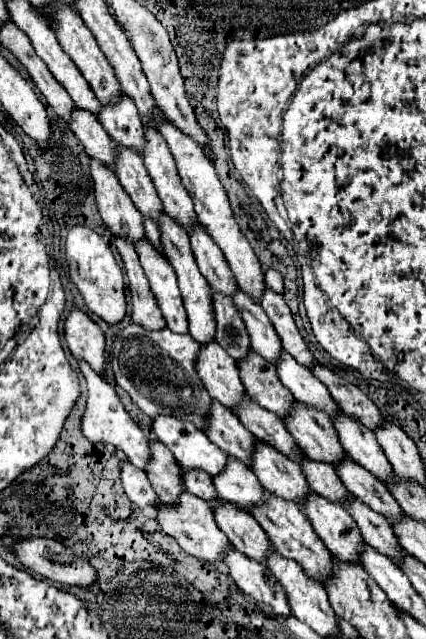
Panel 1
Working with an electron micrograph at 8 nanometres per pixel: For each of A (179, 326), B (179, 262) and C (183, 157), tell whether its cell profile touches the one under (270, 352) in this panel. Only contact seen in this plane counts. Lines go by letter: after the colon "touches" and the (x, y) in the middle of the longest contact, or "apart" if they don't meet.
A: apart
B: apart
C: touches (248, 295)

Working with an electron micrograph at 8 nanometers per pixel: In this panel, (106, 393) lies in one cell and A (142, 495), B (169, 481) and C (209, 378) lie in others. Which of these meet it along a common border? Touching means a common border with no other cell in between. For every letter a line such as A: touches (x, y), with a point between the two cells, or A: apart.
A: touches (135, 466)
B: touches (151, 454)
C: apart

